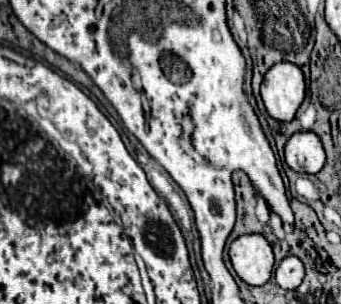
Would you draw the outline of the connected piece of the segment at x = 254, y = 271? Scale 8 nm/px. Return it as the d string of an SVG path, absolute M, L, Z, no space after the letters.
M244 234L230 244L230 260L236 274L252 284L262 286L270 280L274 268L274 252L262 234Z

